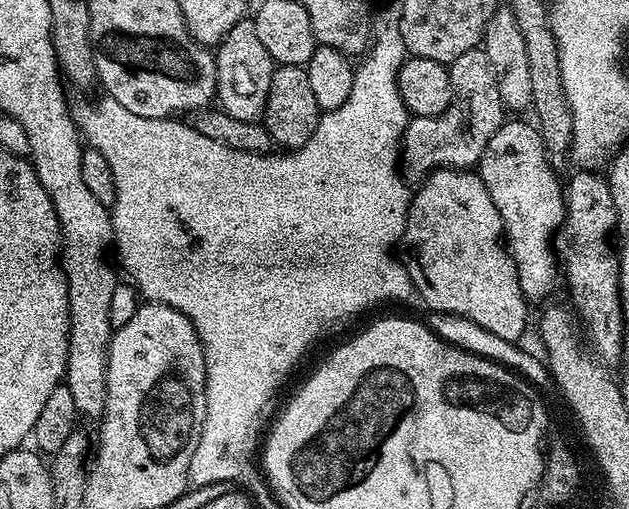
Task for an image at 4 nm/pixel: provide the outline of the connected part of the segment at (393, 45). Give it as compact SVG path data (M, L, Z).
M375 23L372 28L372 43L368 51L361 57L360 63L354 69L354 81L352 82L352 94L348 94L348 99L344 101L344 106L340 106L336 110L331 112L322 112L318 117L318 125L316 130L312 134L312 138L308 138L308 142L304 146L293 150L283 151L281 154L265 154L245 152L240 149L233 149L232 146L224 145L213 141L212 138L208 138L205 134L200 134L198 129L194 128L193 123L186 122L181 124L183 121L178 118L171 118L165 120L164 118L158 118L153 120L152 118L140 118L140 114L130 114L128 110L124 110L120 106L120 102L116 102L113 98L107 95L101 97L102 101L99 102L95 108L90 108L90 104L86 100L73 101L70 104L70 117L74 120L75 126L77 126L79 133L88 141L89 147L98 148L100 154L104 154L104 158L108 158L108 166L112 166L112 178L116 182L116 198L112 205L112 219L114 222L114 243L113 247L116 249L116 260L118 252L117 263L122 263L121 271L127 272L129 279L132 281L135 288L138 289L141 299L146 302L153 302L155 304L167 304L172 306L176 310L180 310L180 314L184 314L192 322L192 326L196 330L196 334L200 338L202 343L202 353L204 354L204 362L206 363L206 417L202 423L202 433L200 434L200 442L196 446L196 454L192 454L192 466L190 467L190 484L193 487L206 488L209 484L222 484L218 486L246 486L242 484L254 484L260 480L260 468L256 463L256 457L260 452L260 437L264 432L264 424L262 428L262 411L270 404L270 399L278 392L278 387L286 380L286 375L293 370L298 364L298 359L305 354L310 348L310 343L325 330L329 324L334 324L337 320L346 320L349 316L354 316L357 312L362 312L365 308L370 308L373 304L382 304L385 300L406 300L409 296L412 296L412 285L410 282L410 273L406 270L406 265L401 259L398 260L393 256L390 251L394 248L394 243L401 241L406 234L406 215L410 209L410 202L412 199L412 188L409 183L404 179L400 171L400 145L402 143L402 136L408 131L408 122L411 123L412 117L409 112L406 111L404 102L400 98L400 90L398 89L398 71L402 65L404 59L404 49L402 46L402 35L400 30L396 26L390 26L390 28L383 28L382 25Z

